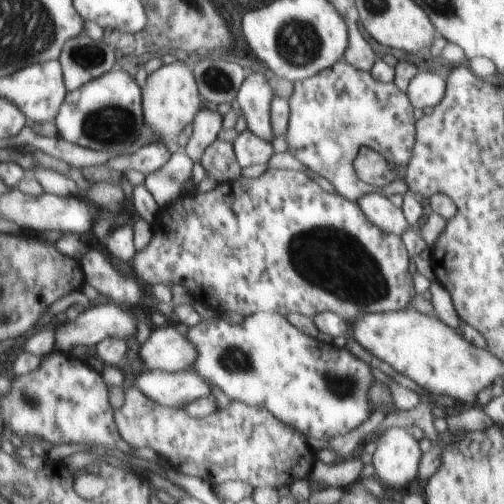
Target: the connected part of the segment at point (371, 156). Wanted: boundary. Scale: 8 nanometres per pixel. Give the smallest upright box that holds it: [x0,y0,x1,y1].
[353,146,401,190]

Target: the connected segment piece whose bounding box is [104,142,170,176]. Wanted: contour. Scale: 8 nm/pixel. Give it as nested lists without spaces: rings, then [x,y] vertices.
[[[149,142],[149,144],[139,146],[139,149],[135,150],[134,154],[107,160],[104,165],[107,170],[121,173],[135,170],[145,176],[164,166],[169,158],[169,150],[165,148],[163,142]]]

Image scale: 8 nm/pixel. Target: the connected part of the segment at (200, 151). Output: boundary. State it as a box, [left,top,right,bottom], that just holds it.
[182,110,223,163]

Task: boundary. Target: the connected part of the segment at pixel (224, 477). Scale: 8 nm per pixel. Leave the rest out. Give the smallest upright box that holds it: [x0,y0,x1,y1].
[113,387,313,489]

